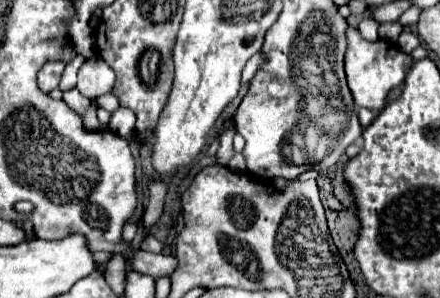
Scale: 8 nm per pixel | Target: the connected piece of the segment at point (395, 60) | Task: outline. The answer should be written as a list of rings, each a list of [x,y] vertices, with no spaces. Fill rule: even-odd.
[[[349,27],[347,41],[349,41],[349,47],[345,53],[345,73],[347,73],[347,81],[349,81],[349,89],[355,99],[355,105],[381,111],[385,107],[385,99],[389,91],[403,85],[405,75],[413,65],[413,59],[411,55],[399,51],[399,47],[395,47],[393,43],[387,43],[383,39],[377,43],[365,41],[355,27]]]

